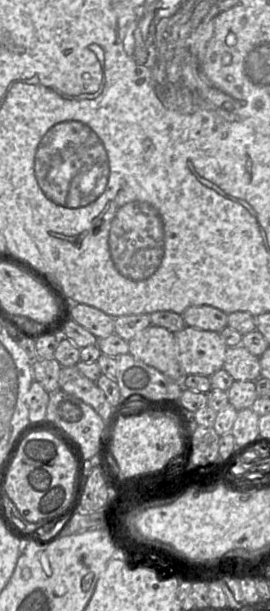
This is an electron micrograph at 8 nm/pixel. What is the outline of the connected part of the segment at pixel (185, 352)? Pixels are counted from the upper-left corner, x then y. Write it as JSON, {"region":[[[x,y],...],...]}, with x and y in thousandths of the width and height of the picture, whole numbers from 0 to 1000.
{"region":[[[685,534],[644,548],[652,584],[681,614],[781,617],[826,602],[844,568],[811,543]]]}

